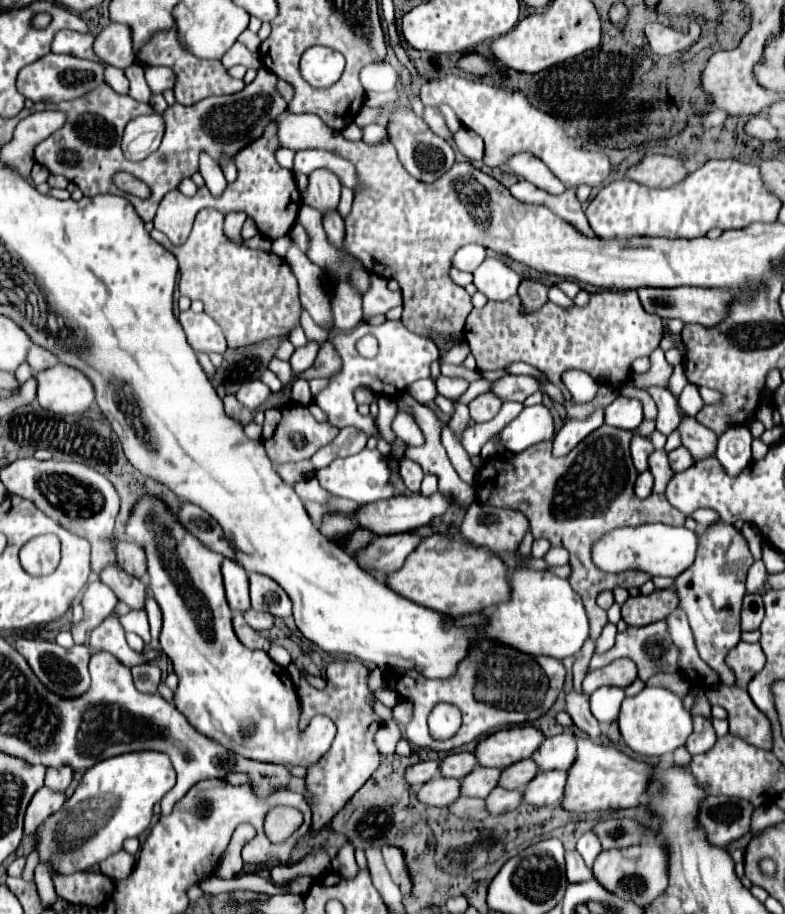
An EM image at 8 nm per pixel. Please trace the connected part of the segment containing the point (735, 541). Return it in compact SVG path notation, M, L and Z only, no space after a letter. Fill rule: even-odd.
M724 522L708 528L708 538L700 538L698 542L700 554L696 556L696 562L684 570L684 574L676 576L672 588L678 592L680 606L688 614L700 658L716 670L722 684L736 686L736 674L726 664L726 656L740 642L740 608L746 594L746 572L754 558L744 536Z

